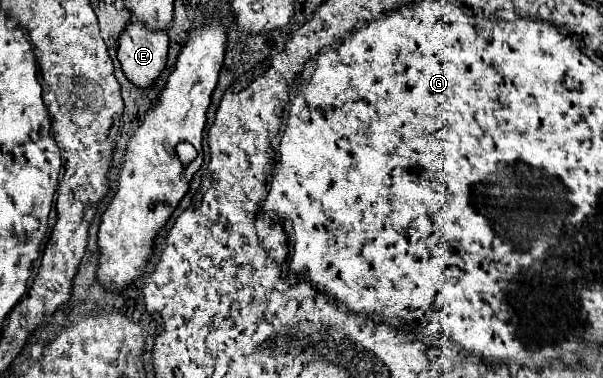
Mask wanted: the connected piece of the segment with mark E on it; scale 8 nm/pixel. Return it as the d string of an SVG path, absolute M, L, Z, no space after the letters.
M131 19L119 39L117 57L125 77L139 89L149 89L167 65L167 31L149 31Z

